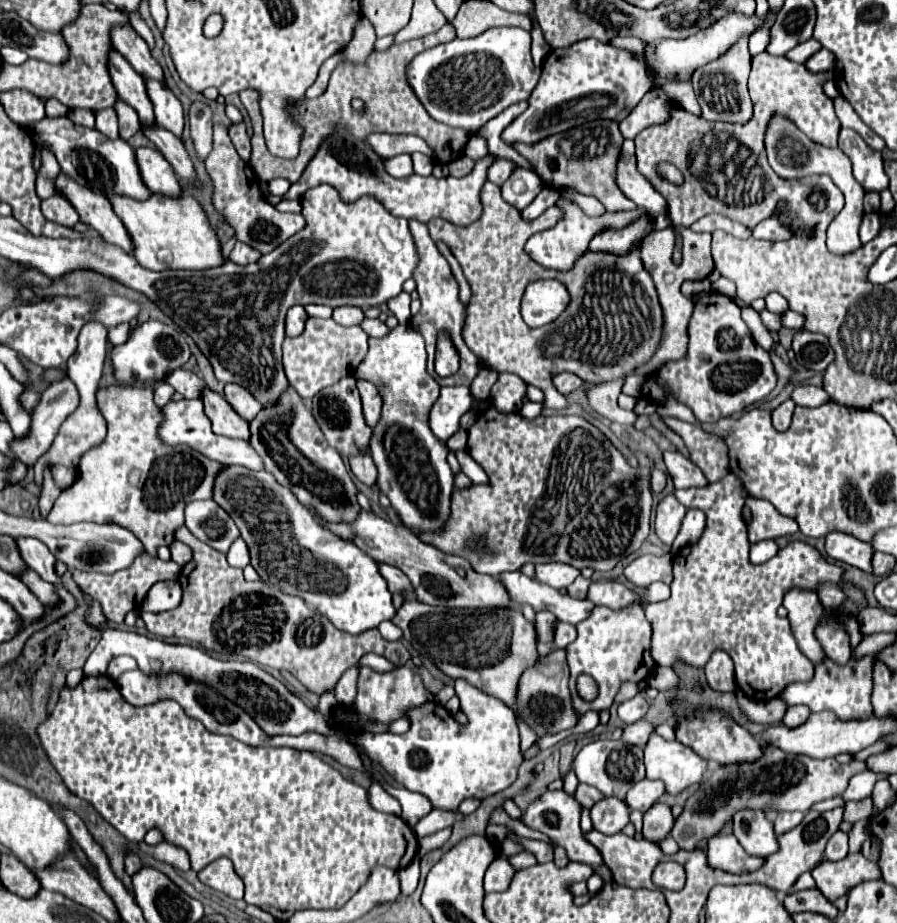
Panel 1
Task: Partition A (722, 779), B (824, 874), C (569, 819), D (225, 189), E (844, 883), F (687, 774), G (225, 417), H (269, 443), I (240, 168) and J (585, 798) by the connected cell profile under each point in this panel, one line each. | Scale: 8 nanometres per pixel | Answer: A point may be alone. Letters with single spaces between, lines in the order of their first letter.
A
B E
C
D I
F
G
H
J

